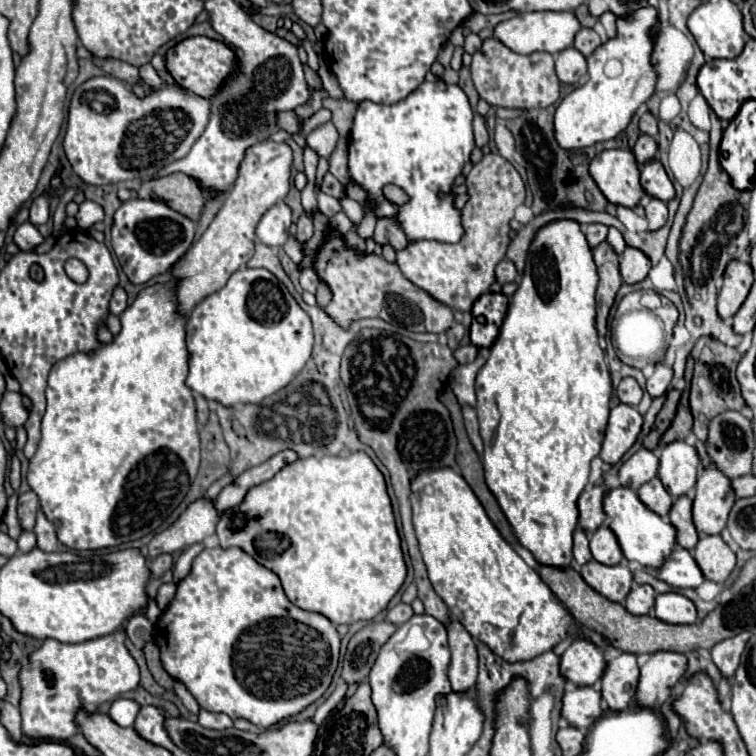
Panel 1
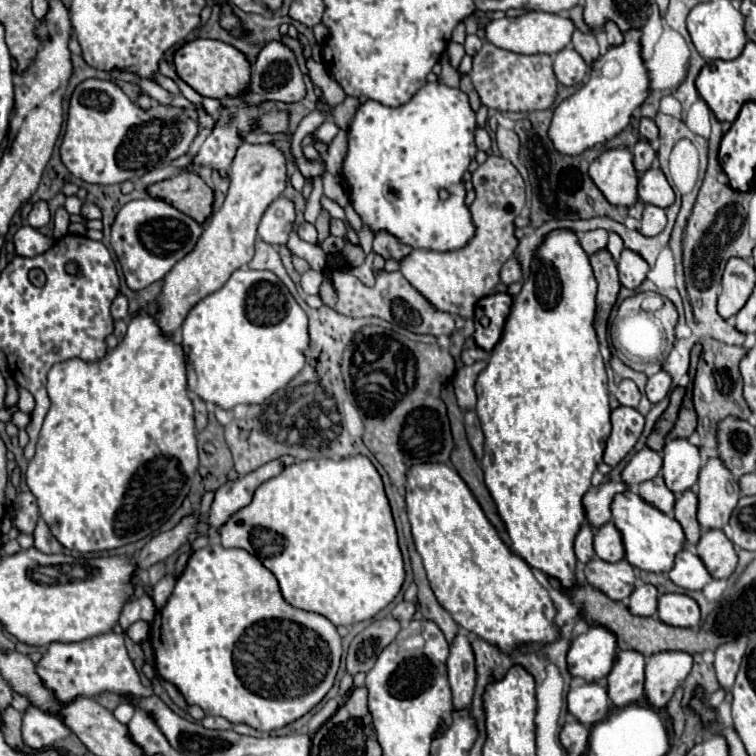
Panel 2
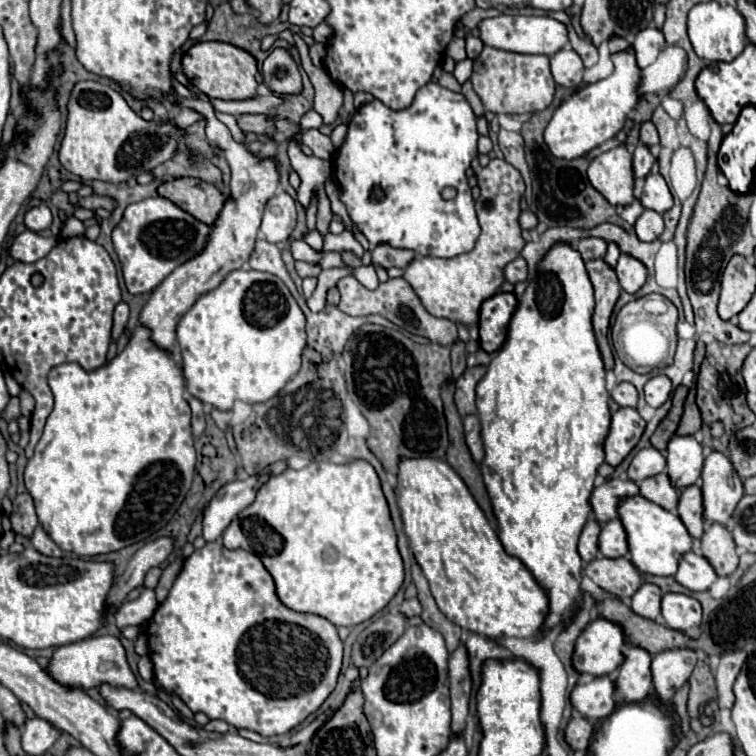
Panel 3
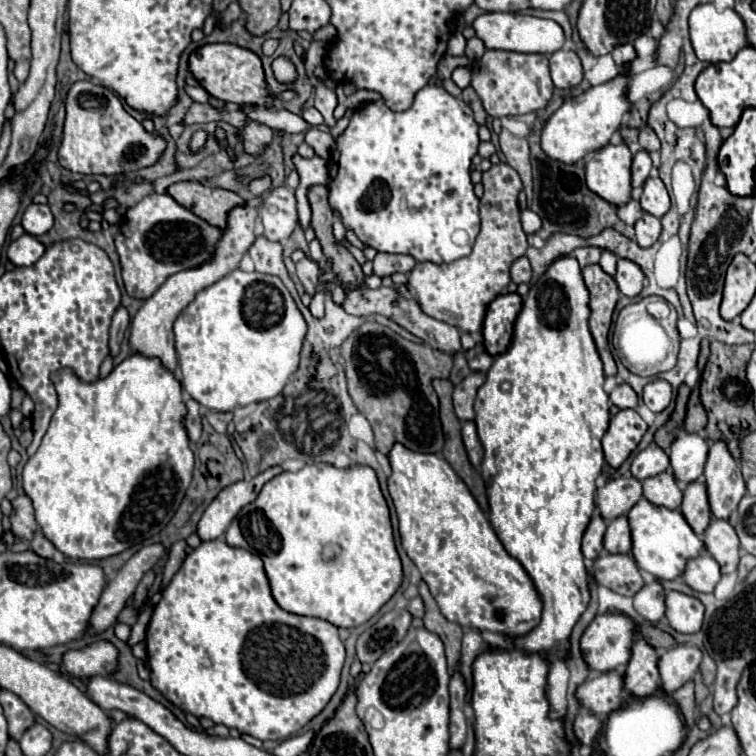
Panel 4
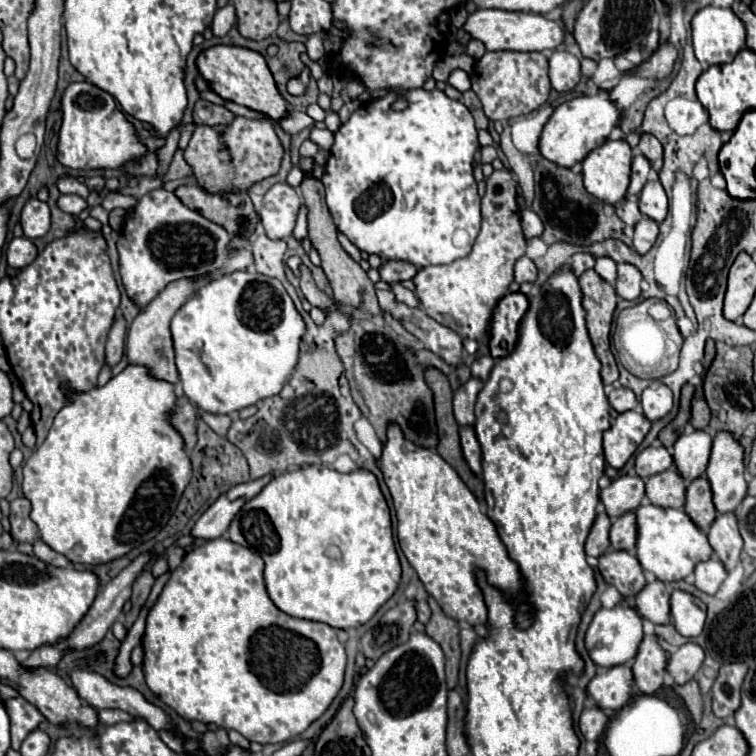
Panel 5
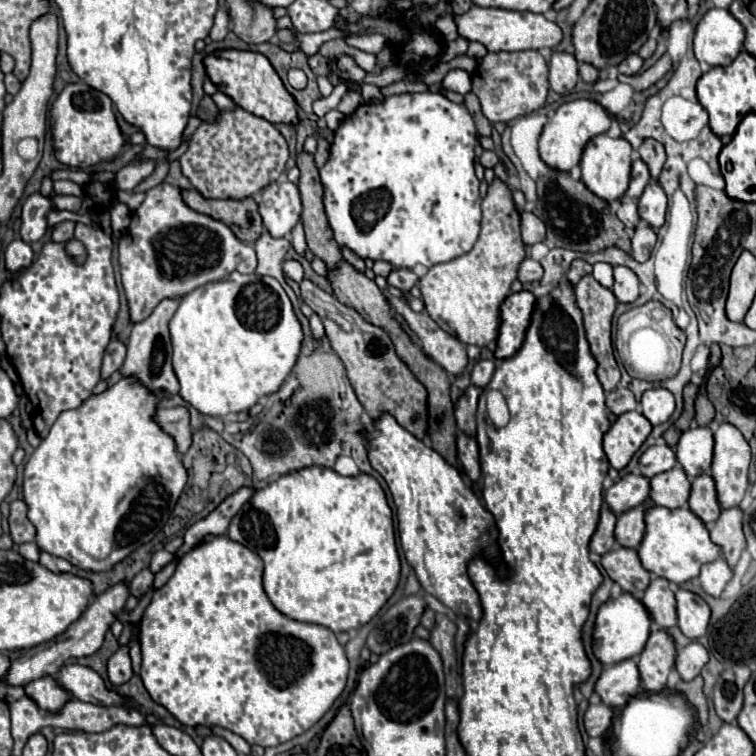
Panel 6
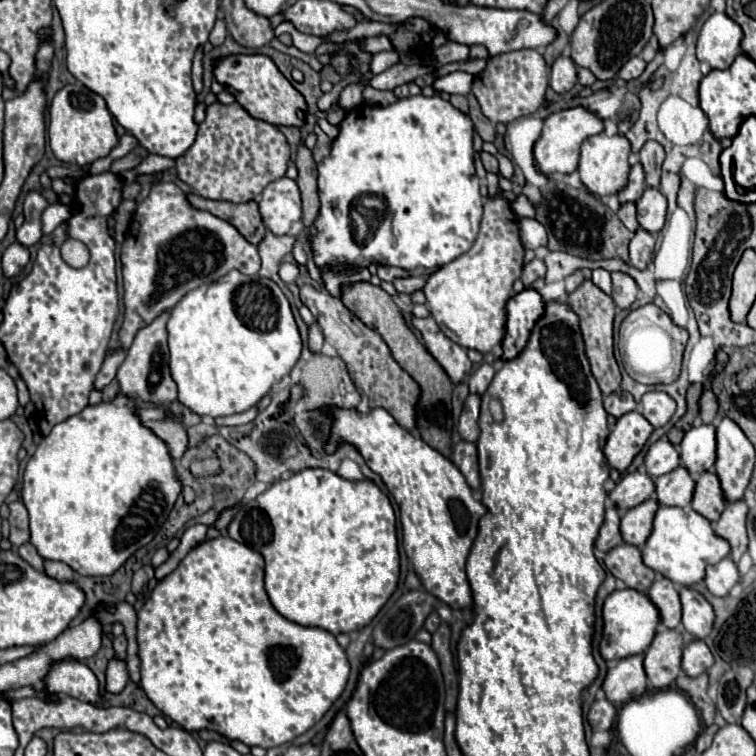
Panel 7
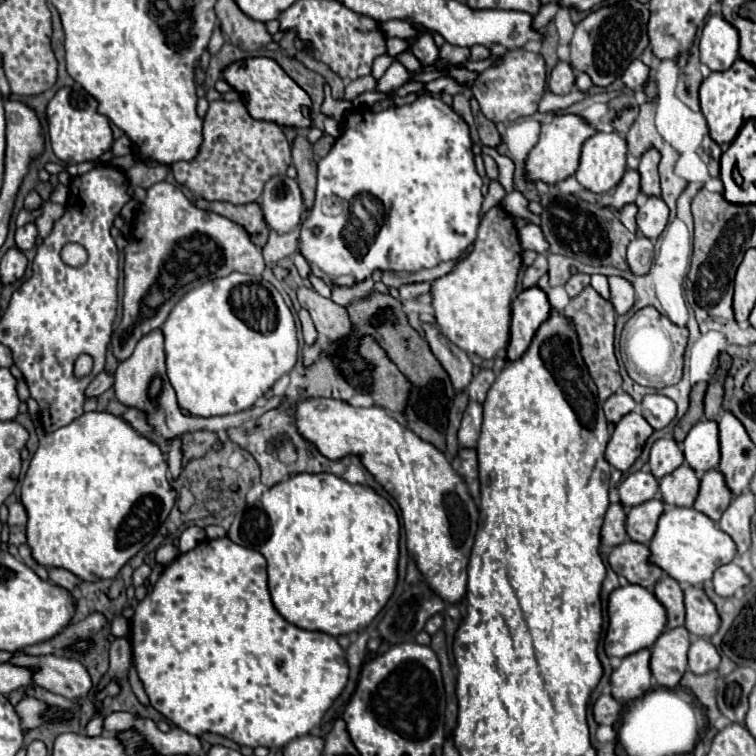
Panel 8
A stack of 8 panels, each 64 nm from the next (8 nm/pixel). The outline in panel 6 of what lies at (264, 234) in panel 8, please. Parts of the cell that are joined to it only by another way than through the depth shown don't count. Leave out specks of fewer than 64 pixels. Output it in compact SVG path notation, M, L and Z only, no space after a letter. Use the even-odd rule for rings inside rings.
M196 190L182 192L184 202L202 214L208 214L234 230L234 234L248 244L254 244L262 234L262 218L252 198L244 200L208 200Z

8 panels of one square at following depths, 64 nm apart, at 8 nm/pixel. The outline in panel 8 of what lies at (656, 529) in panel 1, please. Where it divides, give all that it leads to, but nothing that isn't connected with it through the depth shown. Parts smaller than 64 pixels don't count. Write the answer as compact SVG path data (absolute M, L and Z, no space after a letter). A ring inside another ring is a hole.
M668 508L660 522L658 530L650 542L650 562L660 566L666 574L670 574L680 584L692 584L700 586L706 580L712 580L714 570L718 566L724 566L726 562L732 562L736 558L736 544L734 540L718 528L714 520L710 520L706 514L694 510L694 508Z

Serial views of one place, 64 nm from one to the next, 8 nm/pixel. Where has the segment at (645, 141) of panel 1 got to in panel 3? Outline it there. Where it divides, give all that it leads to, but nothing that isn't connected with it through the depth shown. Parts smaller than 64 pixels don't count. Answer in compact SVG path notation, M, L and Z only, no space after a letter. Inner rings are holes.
M638 144L638 148L634 150L634 176L646 178L646 174L650 174L652 166L654 166L654 158L652 158L650 150L644 144Z

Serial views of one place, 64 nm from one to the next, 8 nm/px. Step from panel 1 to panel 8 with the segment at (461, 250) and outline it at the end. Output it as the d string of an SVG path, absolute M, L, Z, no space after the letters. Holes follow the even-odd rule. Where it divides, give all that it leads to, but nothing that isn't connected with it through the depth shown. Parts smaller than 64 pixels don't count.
M494 206L478 228L474 252L462 260L450 274L432 282L432 304L444 336L466 354L492 360L510 342L512 300L522 266L522 248L514 220L500 206Z

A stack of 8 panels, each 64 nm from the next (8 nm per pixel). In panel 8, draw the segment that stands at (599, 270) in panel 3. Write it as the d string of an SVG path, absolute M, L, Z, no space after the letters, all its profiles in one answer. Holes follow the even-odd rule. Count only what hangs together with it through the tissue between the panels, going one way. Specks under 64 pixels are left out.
M588 286L582 290L582 294L570 300L570 304L564 310L564 316L572 322L578 334L580 354L590 370L590 376L598 386L598 398L600 402L604 402L622 386L622 376L618 372L618 362L614 356L614 320L616 320L614 306L608 300L600 298L592 286Z

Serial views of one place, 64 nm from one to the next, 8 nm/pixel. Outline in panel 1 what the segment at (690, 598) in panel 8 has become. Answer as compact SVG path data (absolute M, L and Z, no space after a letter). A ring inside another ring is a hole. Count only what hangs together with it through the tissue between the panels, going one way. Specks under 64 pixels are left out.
M676 592L658 594L654 604L654 614L656 618L668 624L694 624L698 620L694 602Z

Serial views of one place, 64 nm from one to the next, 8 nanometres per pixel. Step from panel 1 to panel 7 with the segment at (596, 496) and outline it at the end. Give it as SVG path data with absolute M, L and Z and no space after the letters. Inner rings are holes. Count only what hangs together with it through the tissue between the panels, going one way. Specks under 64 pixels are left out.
M630 472L616 484L616 488L610 492L610 498L616 502L620 512L626 512L648 500L654 492L654 480L646 472Z

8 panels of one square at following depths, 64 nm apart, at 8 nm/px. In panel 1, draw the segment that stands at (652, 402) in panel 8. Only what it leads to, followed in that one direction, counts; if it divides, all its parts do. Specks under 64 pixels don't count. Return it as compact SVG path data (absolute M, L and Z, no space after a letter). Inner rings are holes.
M658 364L656 372L654 372L654 374L648 378L648 382L646 382L648 394L650 394L652 398L664 396L664 394L666 394L666 388L668 388L668 384L670 384L670 380L672 380L672 368L666 366L666 364Z

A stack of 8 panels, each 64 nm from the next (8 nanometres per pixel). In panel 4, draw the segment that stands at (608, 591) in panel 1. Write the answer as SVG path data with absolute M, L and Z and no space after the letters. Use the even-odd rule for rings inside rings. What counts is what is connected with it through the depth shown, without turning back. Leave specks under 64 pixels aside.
M600 554L594 560L594 578L600 586L606 586L622 596L634 596L644 580L630 554Z

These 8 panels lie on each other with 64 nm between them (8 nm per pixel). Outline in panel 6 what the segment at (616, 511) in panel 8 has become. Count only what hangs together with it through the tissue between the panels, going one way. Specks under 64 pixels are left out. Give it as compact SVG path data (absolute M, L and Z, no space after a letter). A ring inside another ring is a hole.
M604 504L600 510L600 524L590 542L592 552L606 554L614 546L618 546L618 542L614 538L614 526L616 526L616 514L610 514L610 508Z

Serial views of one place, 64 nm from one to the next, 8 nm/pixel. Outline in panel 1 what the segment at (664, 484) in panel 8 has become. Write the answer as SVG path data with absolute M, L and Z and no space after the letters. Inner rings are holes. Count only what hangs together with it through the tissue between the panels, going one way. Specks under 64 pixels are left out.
M656 476L650 482L642 484L638 490L638 498L656 514L660 514L664 520L668 518L668 512L672 508L672 496L662 486L662 480Z

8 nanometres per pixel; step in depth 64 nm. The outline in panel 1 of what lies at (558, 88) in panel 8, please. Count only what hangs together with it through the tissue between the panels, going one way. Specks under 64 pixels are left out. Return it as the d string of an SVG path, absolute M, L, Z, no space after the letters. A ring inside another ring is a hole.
M566 48L556 56L556 74L564 84L578 84L586 74L586 58L574 48Z

